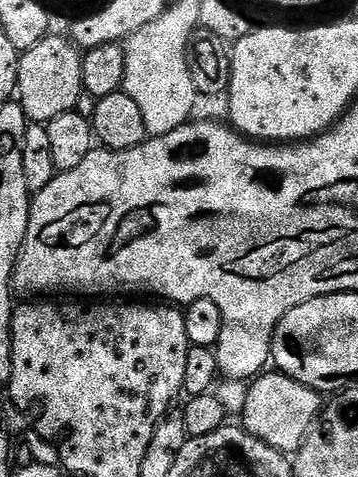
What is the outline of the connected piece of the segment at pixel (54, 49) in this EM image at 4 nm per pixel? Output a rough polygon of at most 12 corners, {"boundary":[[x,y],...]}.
{"boundary":[[49,35],[23,50],[16,97],[29,122],[75,110],[82,53]]}

